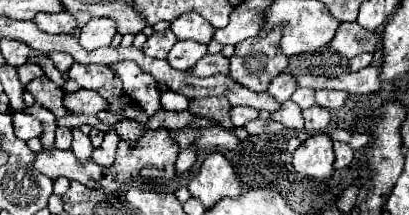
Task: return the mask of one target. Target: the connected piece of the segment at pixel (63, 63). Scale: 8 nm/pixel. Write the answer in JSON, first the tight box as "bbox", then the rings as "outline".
{"bbox":[48,52,74,74],"outline":[[[50,52],[48,58],[54,62],[54,66],[56,66],[62,74],[66,74],[66,70],[68,70],[68,68],[72,66],[72,62],[74,62],[74,58],[68,56],[68,54],[64,54],[64,52]]]}

